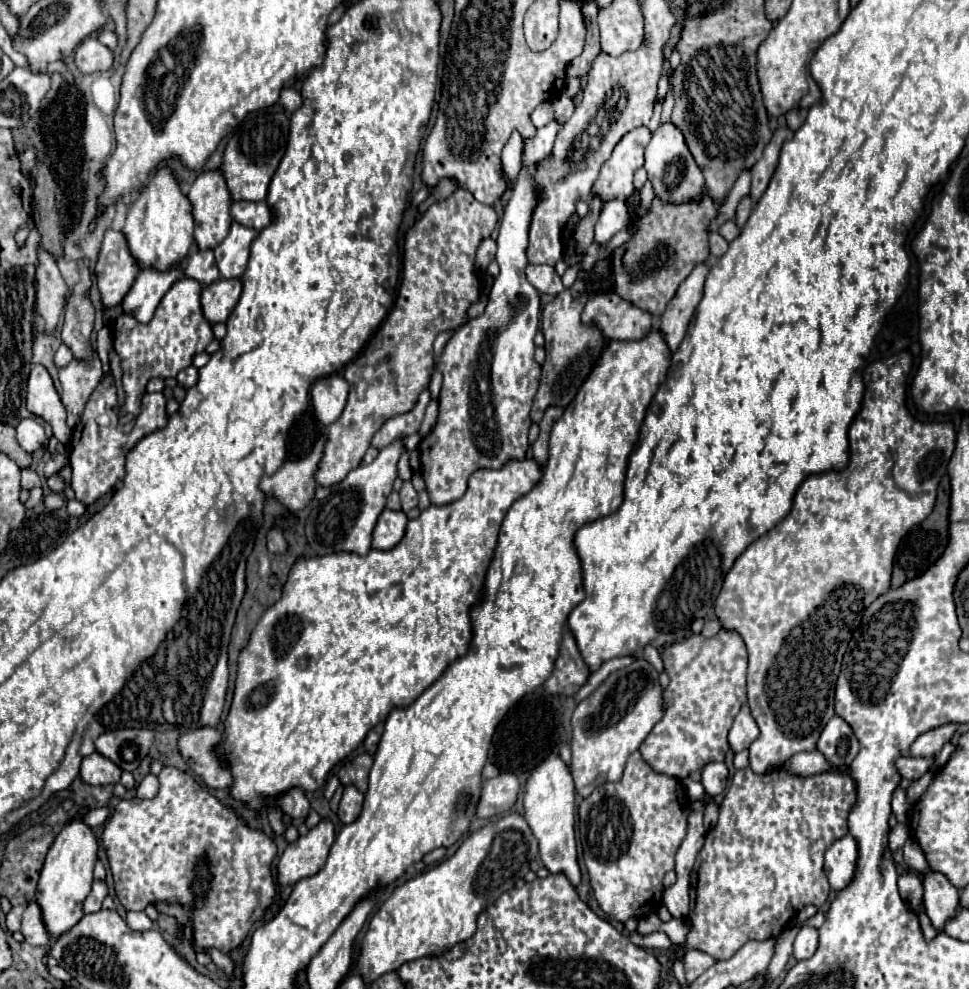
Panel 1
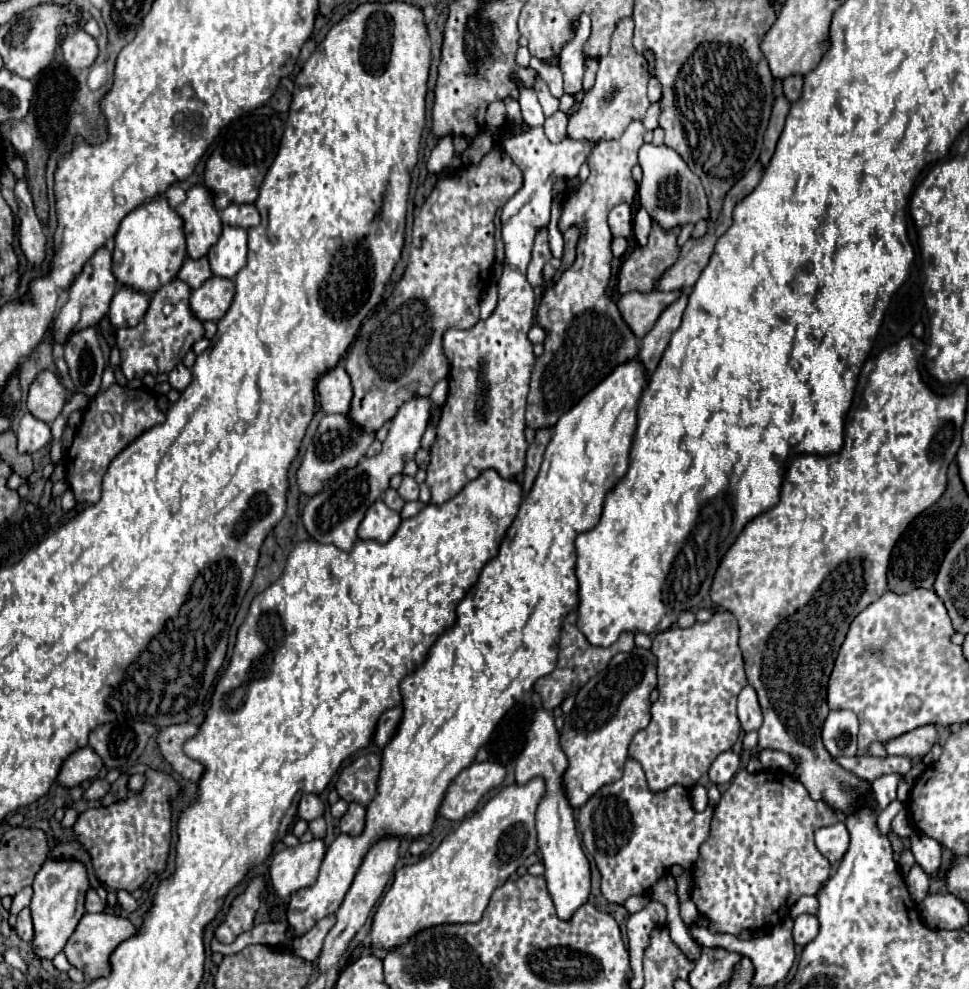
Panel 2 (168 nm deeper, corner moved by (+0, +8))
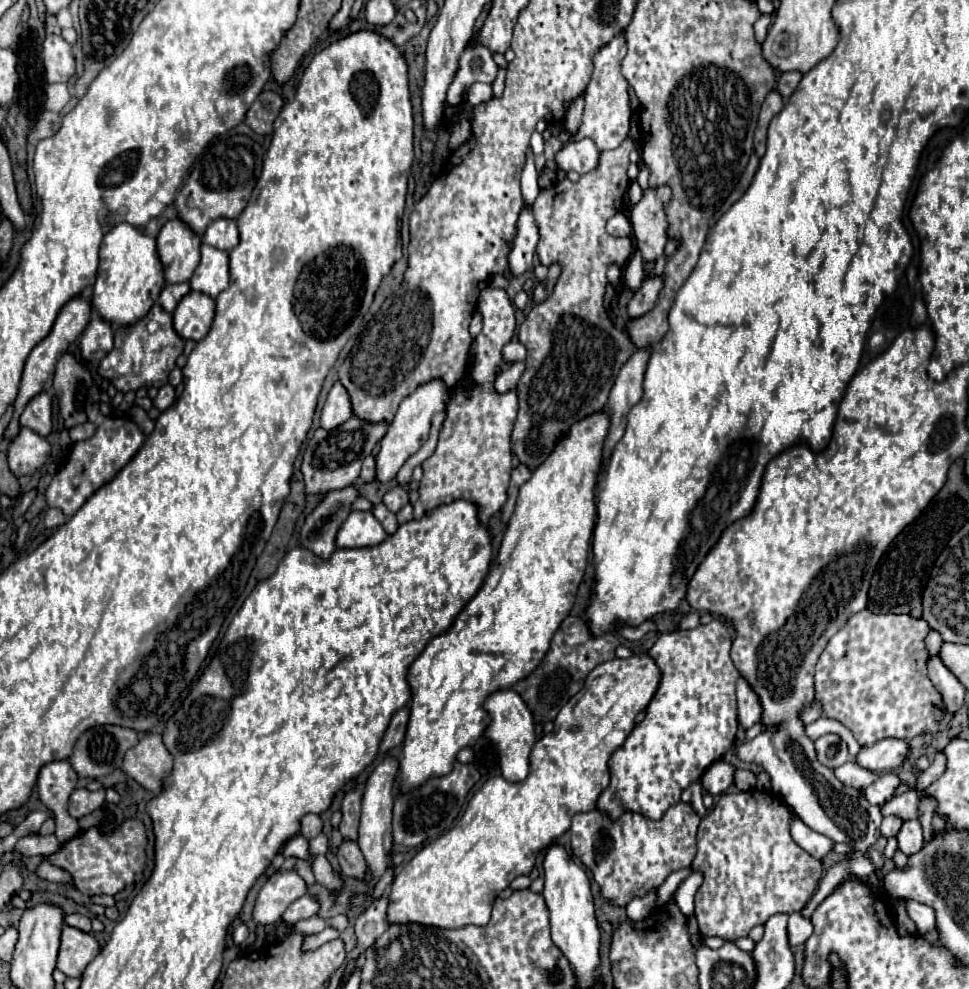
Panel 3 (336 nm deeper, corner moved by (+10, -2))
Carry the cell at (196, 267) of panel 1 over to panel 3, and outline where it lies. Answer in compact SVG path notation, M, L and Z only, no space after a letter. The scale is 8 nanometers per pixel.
M178 283L178 285L166 285L164 289L162 289L162 293L160 293L160 297L158 297L158 305L164 309L164 311L168 311L168 313L172 313L174 309L176 309L176 305L178 305L178 301L186 295L190 291L190 287L188 287L188 283Z

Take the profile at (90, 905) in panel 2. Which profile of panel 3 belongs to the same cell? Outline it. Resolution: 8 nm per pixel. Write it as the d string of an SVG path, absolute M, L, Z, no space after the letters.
M78 913L68 915L68 917L64 919L64 923L70 925L70 927L80 929L80 931L84 931L84 933L90 933L90 919L88 919L86 915L78 915Z

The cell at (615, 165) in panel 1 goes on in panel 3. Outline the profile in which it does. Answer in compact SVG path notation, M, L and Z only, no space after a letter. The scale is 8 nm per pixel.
M628 137L614 151L602 151L596 171L582 175L576 183L562 179L556 185L542 189L532 209L540 233L538 249L536 249L540 263L542 265L558 263L562 267L562 273L556 281L552 295L546 301L534 305L518 329L518 341L526 347L528 355L526 355L526 371L522 373L522 379L518 379L516 385L518 419L512 431L512 453L530 471L536 471L536 467L548 459L550 451L554 451L558 441L568 435L574 423L582 421L588 415L600 413L606 407L610 387L614 385L620 367L636 351L630 337L614 327L614 323L608 319L604 309L608 267L610 265L624 267L632 255L632 241L628 237L612 237L604 229L606 221L620 211L618 207L622 207L624 195L628 191L630 179L626 175L626 169L630 165L628 155L632 149L634 143Z

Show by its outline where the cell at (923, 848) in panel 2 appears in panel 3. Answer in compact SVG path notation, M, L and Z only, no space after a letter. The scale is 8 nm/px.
M918 819L904 821L904 823L902 823L902 829L900 829L898 835L896 835L896 839L898 839L900 851L904 851L906 855L912 855L912 853L920 851L920 849L922 849L922 843L924 843L920 821L918 821Z

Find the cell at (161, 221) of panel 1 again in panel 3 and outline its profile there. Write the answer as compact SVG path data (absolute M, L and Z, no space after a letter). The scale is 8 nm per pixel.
M120 223L102 241L100 267L92 293L92 309L110 325L128 327L148 315L164 287L164 271L156 253L156 241L140 229Z

